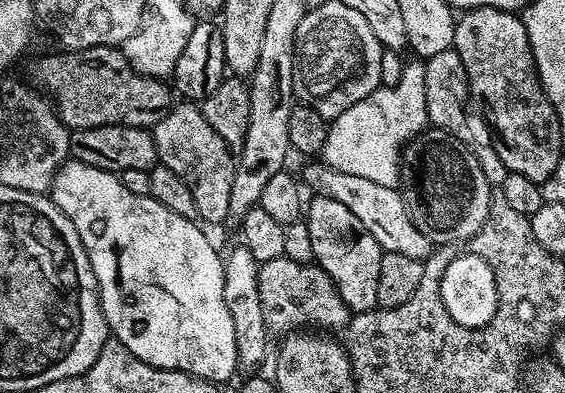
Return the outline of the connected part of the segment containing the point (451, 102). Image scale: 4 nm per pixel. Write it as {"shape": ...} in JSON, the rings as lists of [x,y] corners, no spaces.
{"shape":[[[454,48],[427,58],[424,62],[424,87],[426,88],[426,112],[429,123],[435,129],[445,130],[447,134],[452,134],[462,144],[469,146],[488,183],[494,188],[499,188],[510,171],[506,168],[506,164],[502,164],[498,156],[491,129],[483,121],[472,122],[471,116],[468,115],[468,106],[470,107],[468,77],[462,60]]]}

